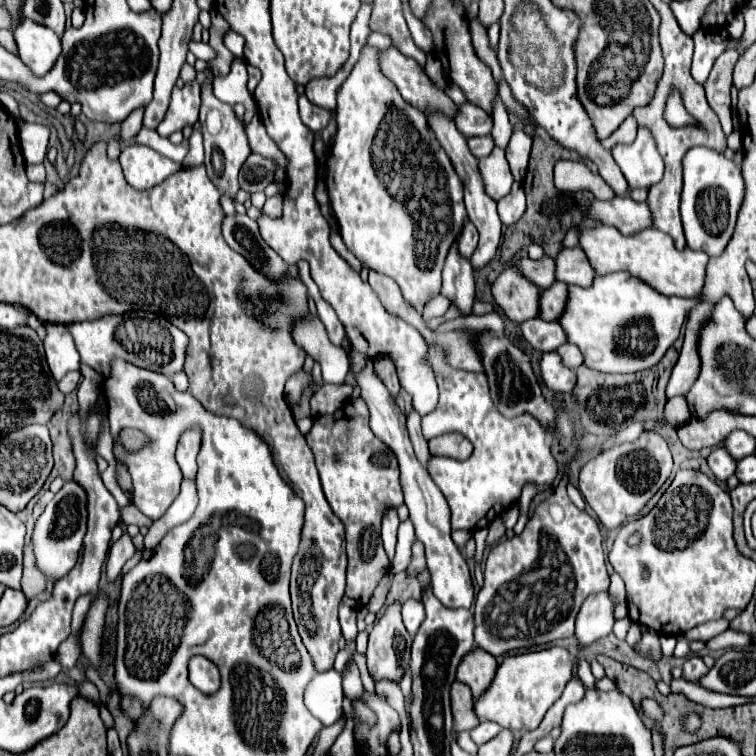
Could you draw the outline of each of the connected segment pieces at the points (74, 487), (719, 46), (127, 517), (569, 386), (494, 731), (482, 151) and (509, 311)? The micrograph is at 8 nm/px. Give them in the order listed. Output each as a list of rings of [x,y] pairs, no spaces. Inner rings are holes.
[[[75,480],[65,482],[65,486],[47,504],[45,512],[39,516],[33,532],[37,566],[51,578],[63,578],[77,562],[81,540],[87,532],[87,492]]]
[[[699,30],[693,34],[695,54],[693,54],[693,64],[691,64],[691,76],[697,84],[705,84],[715,58],[727,50],[729,40],[731,36],[727,36],[723,42],[713,42],[707,30]]]
[[[129,504],[127,508],[121,508],[121,520],[125,524],[137,524],[137,526],[147,526],[147,528],[153,524],[153,520],[143,516],[133,504]]]
[[[547,352],[543,354],[541,360],[541,376],[547,388],[555,392],[573,392],[575,388],[575,370],[567,368],[557,352]]]
[[[481,722],[477,728],[471,730],[471,738],[473,738],[475,744],[481,746],[481,744],[489,742],[491,738],[495,738],[499,732],[501,732],[499,724],[495,724],[495,722]]]
[[[483,136],[483,138],[469,138],[469,140],[467,140],[467,144],[469,144],[469,148],[471,148],[473,156],[477,156],[477,158],[489,156],[489,154],[491,154],[491,150],[495,148],[495,144],[493,144],[493,138],[491,138],[491,136]]]
[[[507,266],[499,278],[493,282],[491,292],[495,304],[505,312],[507,318],[515,322],[525,322],[539,316],[541,288],[525,278],[515,266]]]

